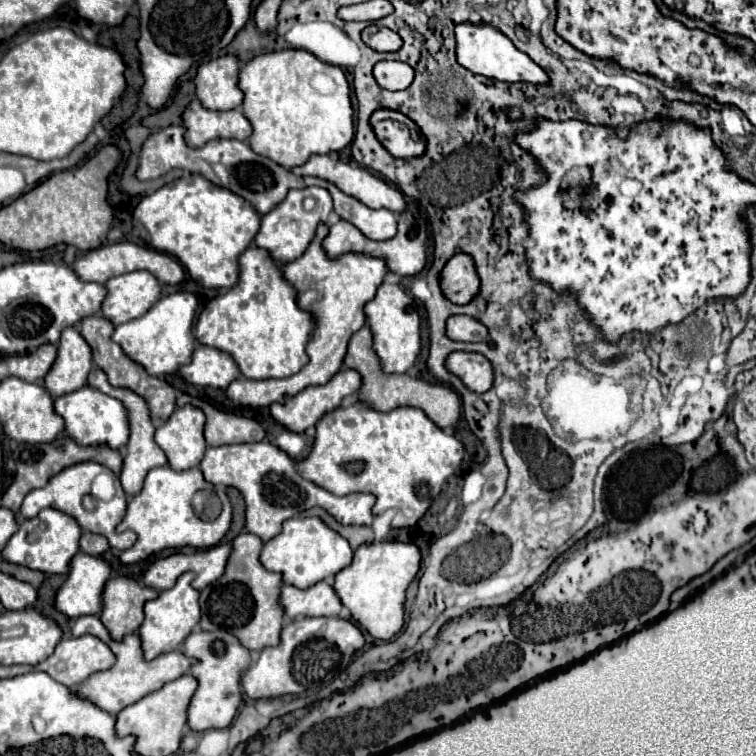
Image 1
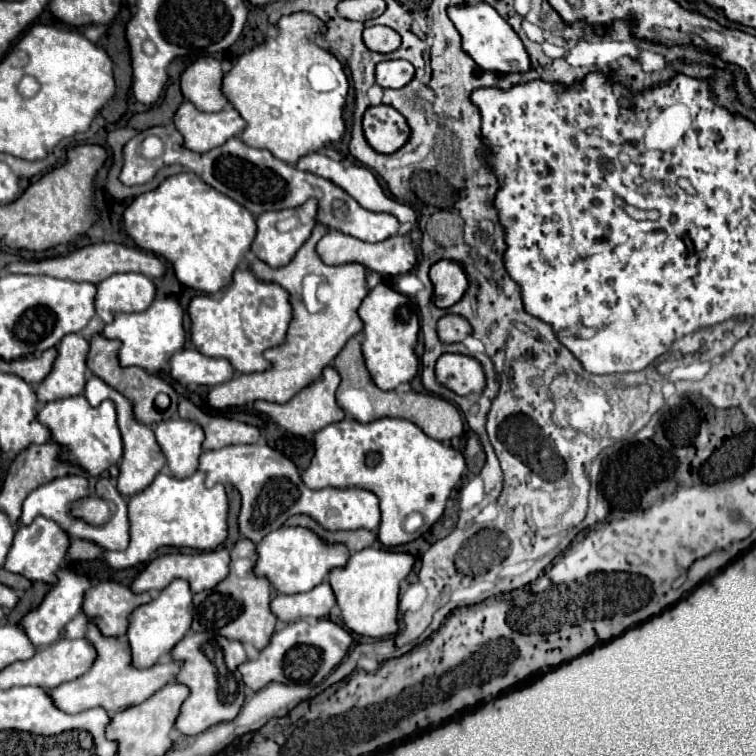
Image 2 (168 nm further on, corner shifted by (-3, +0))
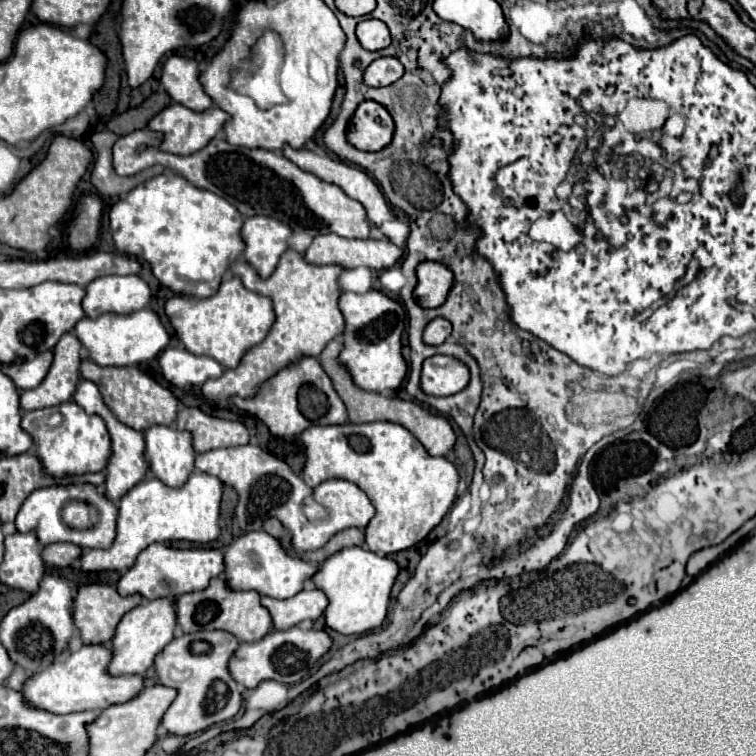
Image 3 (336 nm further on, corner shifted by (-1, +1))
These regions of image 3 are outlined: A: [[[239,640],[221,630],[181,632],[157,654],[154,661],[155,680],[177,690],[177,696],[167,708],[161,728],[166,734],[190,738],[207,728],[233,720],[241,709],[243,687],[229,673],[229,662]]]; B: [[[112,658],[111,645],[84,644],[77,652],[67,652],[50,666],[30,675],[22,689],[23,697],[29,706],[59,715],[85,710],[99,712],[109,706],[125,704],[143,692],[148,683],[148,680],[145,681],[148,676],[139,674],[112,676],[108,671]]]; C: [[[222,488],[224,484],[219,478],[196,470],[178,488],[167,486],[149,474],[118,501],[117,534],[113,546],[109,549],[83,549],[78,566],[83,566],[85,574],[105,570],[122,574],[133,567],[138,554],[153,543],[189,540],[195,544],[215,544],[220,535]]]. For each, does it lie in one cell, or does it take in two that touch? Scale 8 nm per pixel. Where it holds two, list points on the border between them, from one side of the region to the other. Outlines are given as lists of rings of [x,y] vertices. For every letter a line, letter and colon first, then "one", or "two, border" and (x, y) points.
A: one
B: one
C: one

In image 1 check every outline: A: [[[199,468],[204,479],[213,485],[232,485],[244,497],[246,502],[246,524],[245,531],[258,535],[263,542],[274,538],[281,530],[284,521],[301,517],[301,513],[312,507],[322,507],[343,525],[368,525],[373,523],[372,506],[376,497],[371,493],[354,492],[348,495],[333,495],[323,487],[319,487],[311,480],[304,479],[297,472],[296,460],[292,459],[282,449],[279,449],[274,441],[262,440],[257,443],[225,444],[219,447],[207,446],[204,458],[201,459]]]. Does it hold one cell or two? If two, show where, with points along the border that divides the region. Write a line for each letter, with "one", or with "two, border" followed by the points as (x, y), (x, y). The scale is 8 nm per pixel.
A: one

